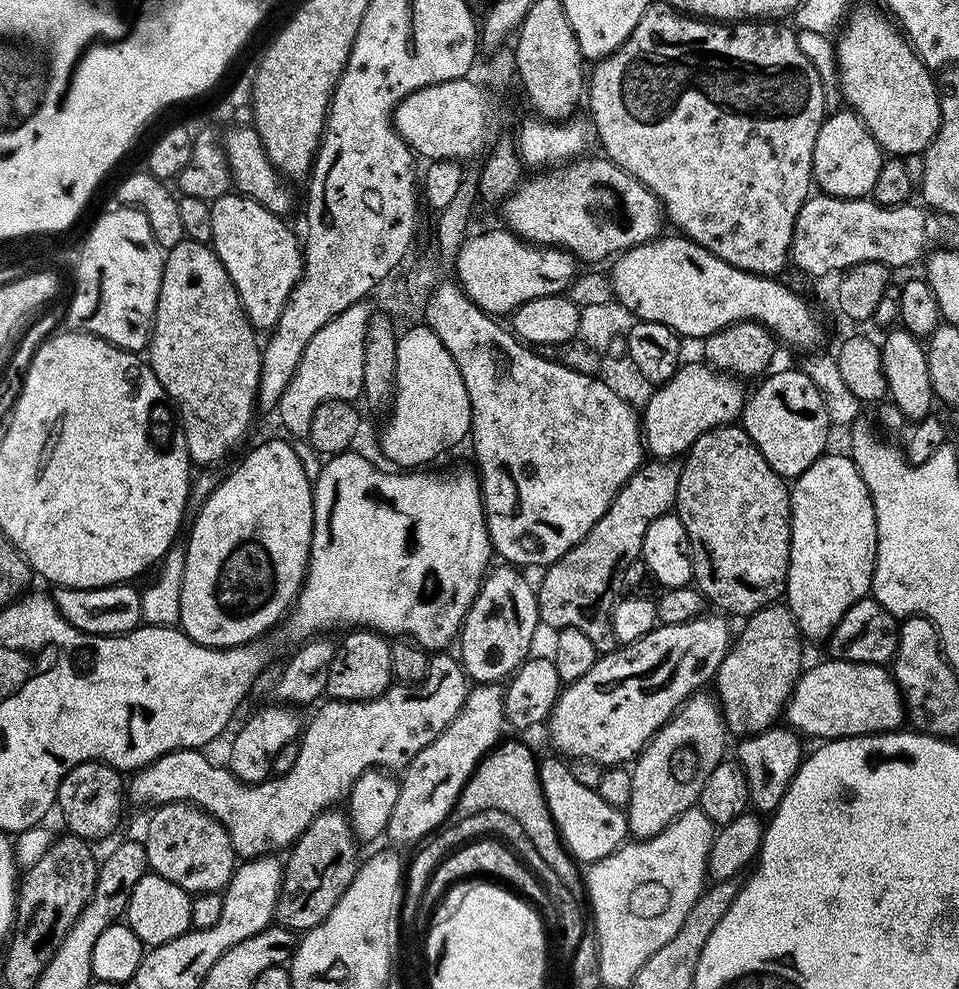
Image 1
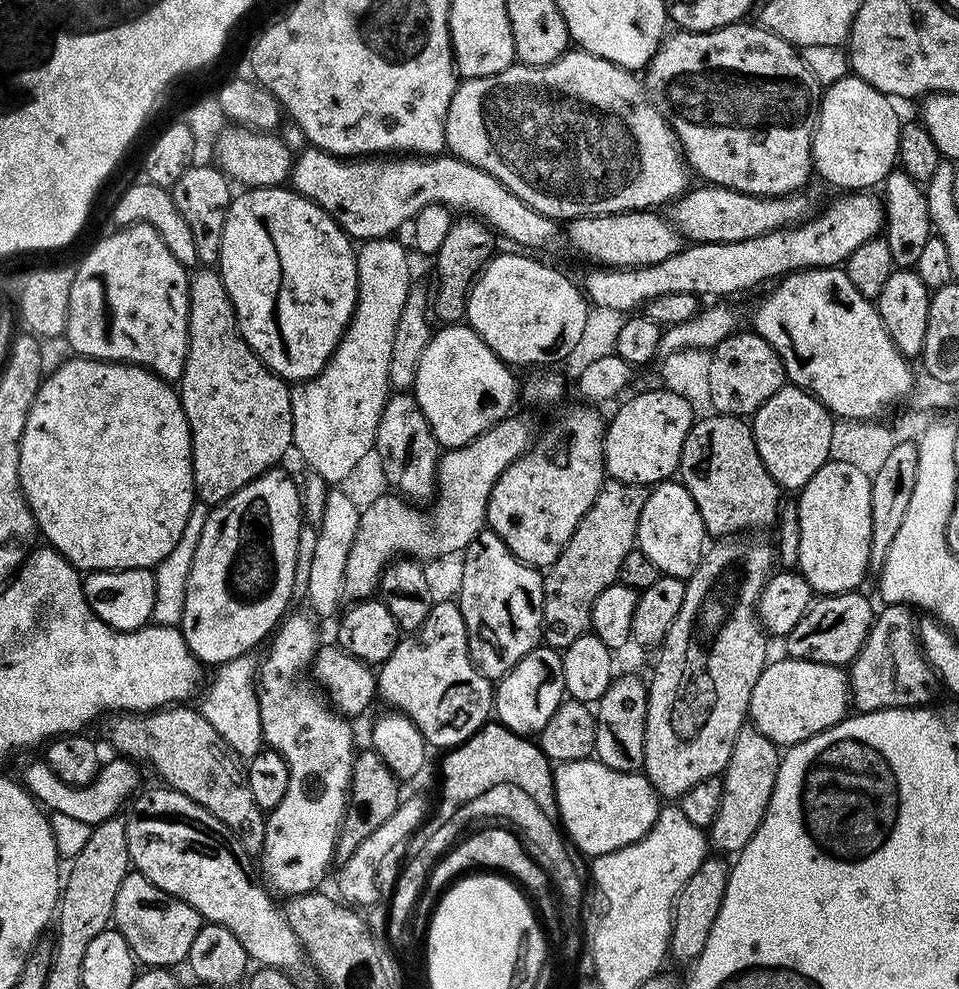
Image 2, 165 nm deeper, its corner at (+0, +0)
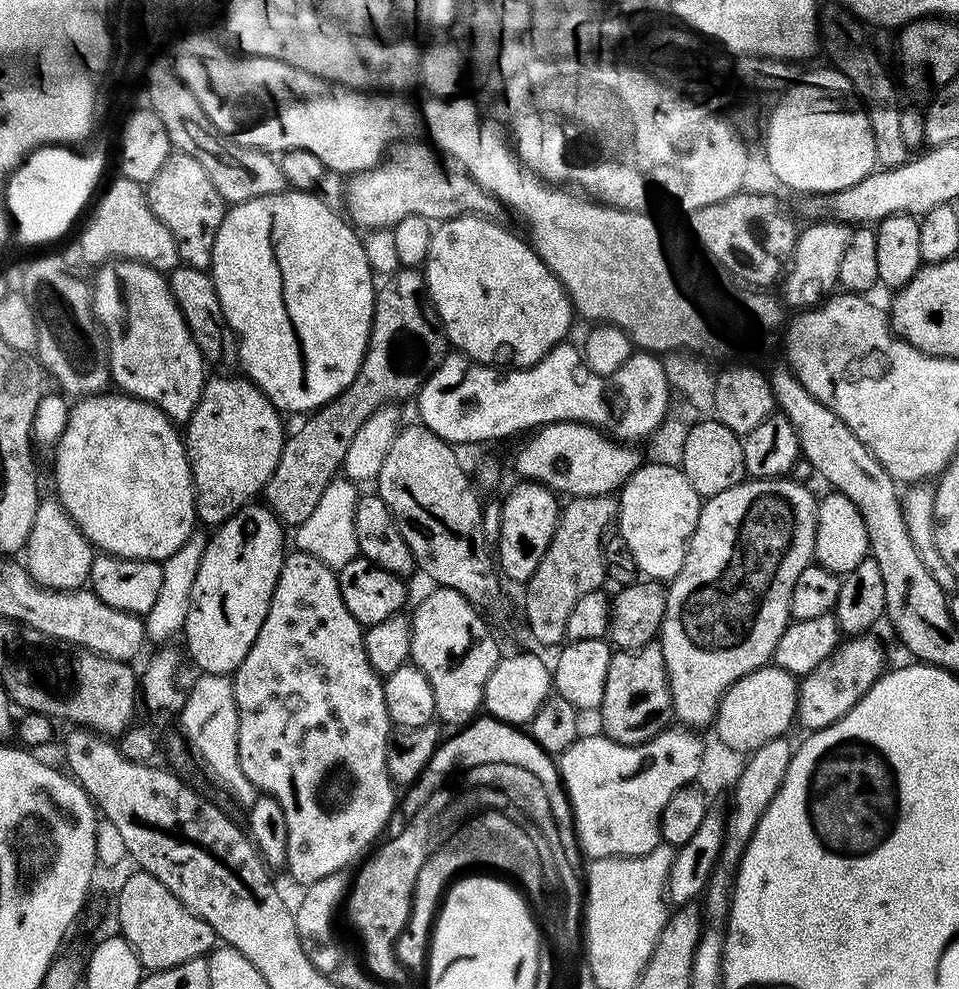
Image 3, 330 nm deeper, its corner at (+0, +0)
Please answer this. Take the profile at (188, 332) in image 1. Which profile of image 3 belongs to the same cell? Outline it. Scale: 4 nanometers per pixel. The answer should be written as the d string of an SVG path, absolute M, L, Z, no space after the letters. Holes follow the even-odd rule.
M216 376L207 381L204 386L204 392L200 395L198 406L194 410L194 414L186 421L186 428L188 428L188 436L186 432L186 447L188 450L188 464L192 467L192 483L196 489L196 514L201 525L212 524L211 526L219 526L224 521L229 520L231 516L240 511L241 508L253 503L263 493L264 485L268 483L268 479L274 474L274 470L278 466L278 458L284 449L284 442L286 439L286 431L284 432L284 424L282 413L279 408L273 406L270 398L266 398L266 394L262 394L262 390L257 384L252 383L247 378L236 376Z

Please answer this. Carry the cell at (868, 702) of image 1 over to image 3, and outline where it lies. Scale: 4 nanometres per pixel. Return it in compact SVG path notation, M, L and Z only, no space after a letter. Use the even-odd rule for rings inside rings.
M765 666L749 676L744 676L737 684L731 684L728 692L720 699L714 721L715 739L743 754L751 754L766 746L766 742L781 739L798 716L798 680L786 670L775 666Z

